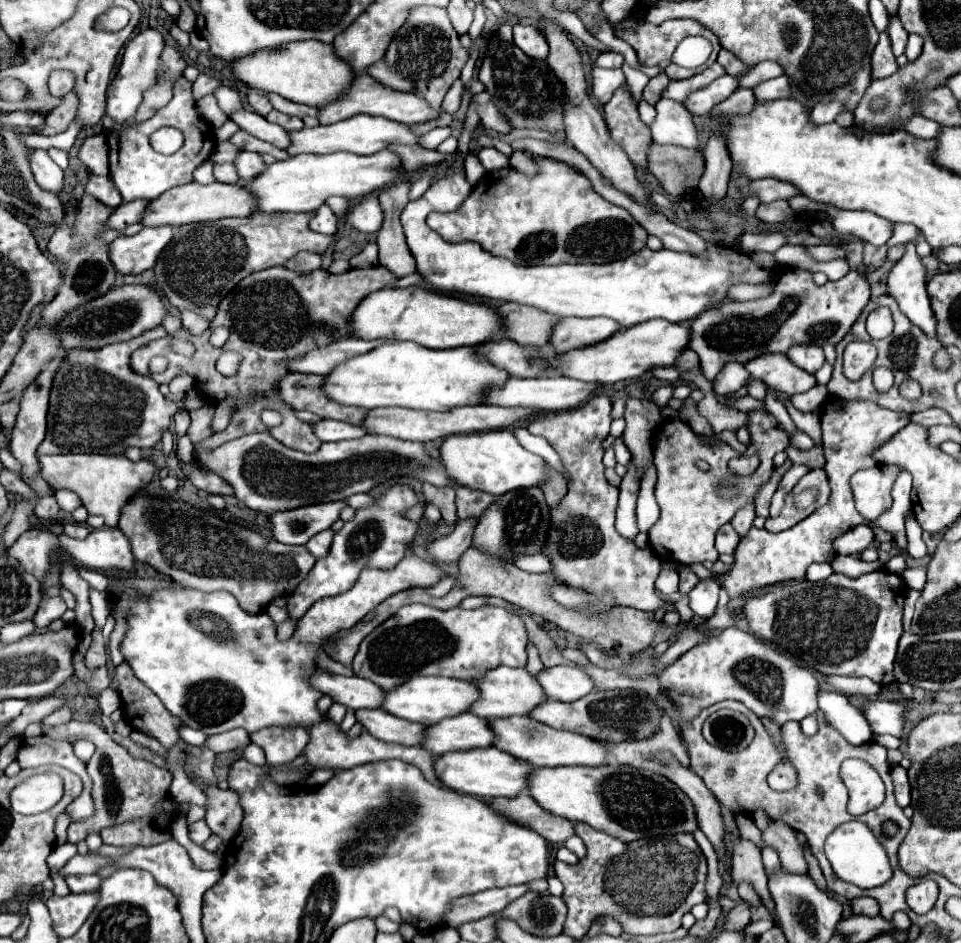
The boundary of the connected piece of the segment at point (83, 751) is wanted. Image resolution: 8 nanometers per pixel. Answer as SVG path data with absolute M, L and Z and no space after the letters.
M77 740L77 742L73 744L73 748L75 748L75 754L77 754L83 762L89 762L89 758L91 758L93 752L95 752L95 746L93 746L91 742L87 742L87 740Z

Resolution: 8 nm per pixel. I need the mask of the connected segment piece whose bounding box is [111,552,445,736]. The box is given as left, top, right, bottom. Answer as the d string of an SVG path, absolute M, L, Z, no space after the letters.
M411 552L391 570L363 570L355 586L339 596L317 600L297 624L297 630L289 642L277 642L275 622L261 614L247 614L239 608L237 600L229 592L199 592L187 586L159 588L149 594L133 586L115 586L111 588L113 600L119 596L137 596L145 600L135 600L129 604L127 612L127 630L121 640L121 654L125 662L131 666L135 676L145 682L163 702L163 706L177 716L183 724L193 730L201 730L205 734L221 734L233 728L245 728L247 732L255 732L267 726L311 726L315 720L323 720L325 716L317 710L317 700L323 696L307 684L307 676L315 672L315 652L321 648L323 640L333 636L337 630L355 626L367 612L371 612L379 602L407 588L431 588L445 578L445 572L429 560L423 560Z

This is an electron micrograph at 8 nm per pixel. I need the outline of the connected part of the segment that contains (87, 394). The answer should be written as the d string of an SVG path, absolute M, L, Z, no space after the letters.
M163 326L145 332L137 340L111 344L101 350L71 350L63 358L49 396L47 438L37 454L123 454L125 448L155 448L165 430L169 430L173 414L180 408L192 411L205 404L196 389L178 402L159 392L159 384L147 376L139 376L129 366L129 356L159 338L165 338Z

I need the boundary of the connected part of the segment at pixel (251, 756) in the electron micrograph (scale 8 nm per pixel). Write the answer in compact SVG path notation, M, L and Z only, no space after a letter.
M253 742L245 746L245 750L243 750L243 758L251 760L251 762L257 764L257 766L263 766L263 764L265 764L265 754L263 754L263 750L261 750L257 744L253 744Z

